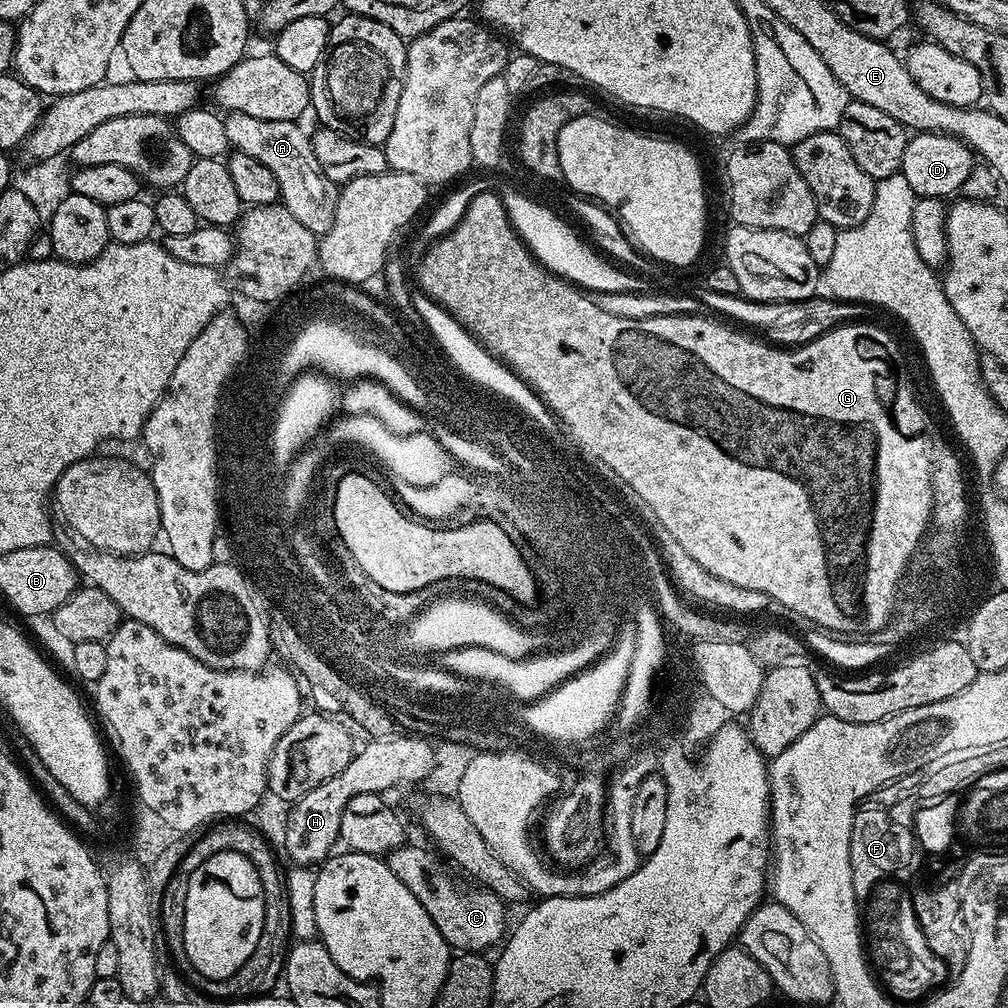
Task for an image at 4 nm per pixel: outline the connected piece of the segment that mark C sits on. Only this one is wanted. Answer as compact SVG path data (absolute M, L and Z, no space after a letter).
M412 842L388 853L386 863L394 878L398 878L398 882L422 902L426 914L430 914L430 922L438 926L438 934L442 934L449 949L484 954L489 951L487 948L495 949L505 939L510 928L509 909L489 888L467 888L459 884L426 849Z

